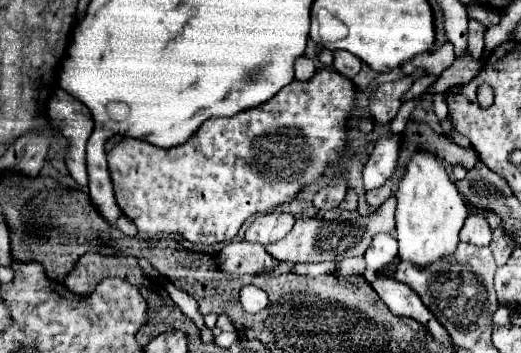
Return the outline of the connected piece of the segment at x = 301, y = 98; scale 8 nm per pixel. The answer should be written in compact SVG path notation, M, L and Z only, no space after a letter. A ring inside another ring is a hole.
M325 68L317 70L309 82L293 80L271 98L271 102L265 102L247 114L207 120L195 138L183 146L165 150L143 140L123 138L107 152L117 206L129 220L133 220L139 234L147 234L149 238L157 234L181 234L191 244L211 246L229 242L249 216L271 212L273 208L291 202L303 186L319 178L337 158L341 158L345 152L345 122L353 106L353 82L335 70Z

